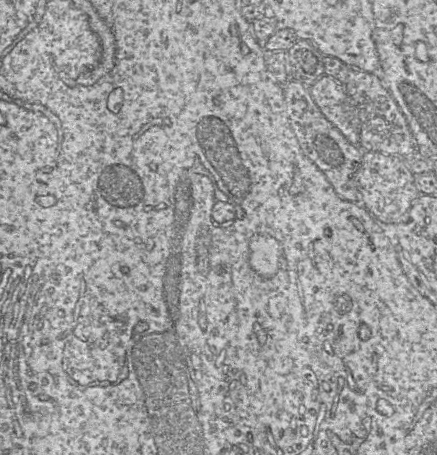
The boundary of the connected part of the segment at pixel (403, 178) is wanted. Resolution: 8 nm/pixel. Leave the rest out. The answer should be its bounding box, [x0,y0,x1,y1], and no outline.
[359,151,420,224]

